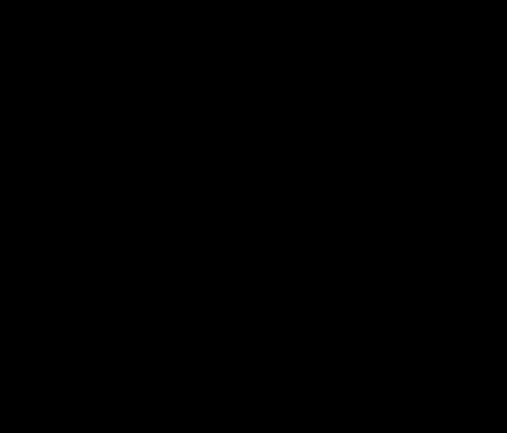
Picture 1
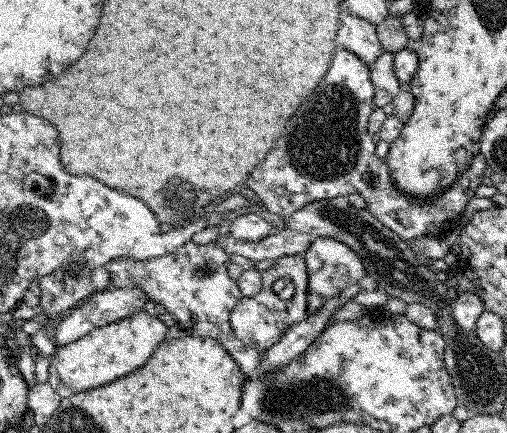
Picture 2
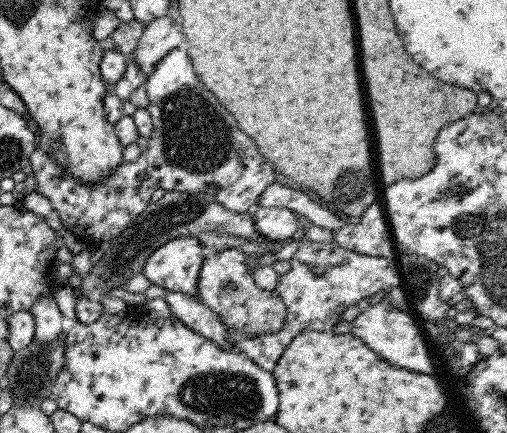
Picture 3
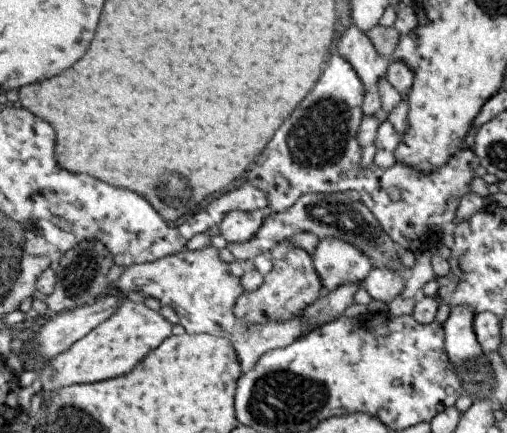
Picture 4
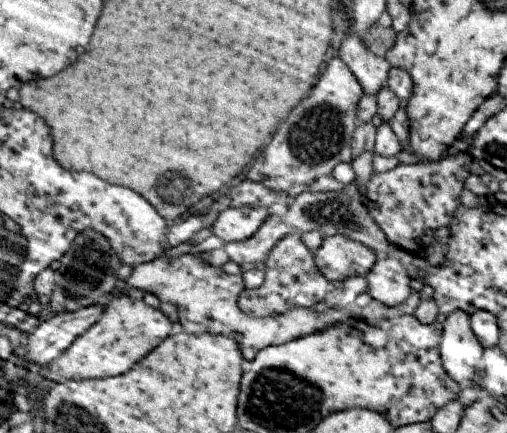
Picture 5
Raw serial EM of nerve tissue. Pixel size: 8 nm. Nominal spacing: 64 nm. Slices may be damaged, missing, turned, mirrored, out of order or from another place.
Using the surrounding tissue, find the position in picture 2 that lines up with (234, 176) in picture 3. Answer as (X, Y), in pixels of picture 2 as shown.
(284, 180)

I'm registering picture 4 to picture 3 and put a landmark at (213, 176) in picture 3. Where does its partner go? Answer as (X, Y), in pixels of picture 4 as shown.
(303, 179)

